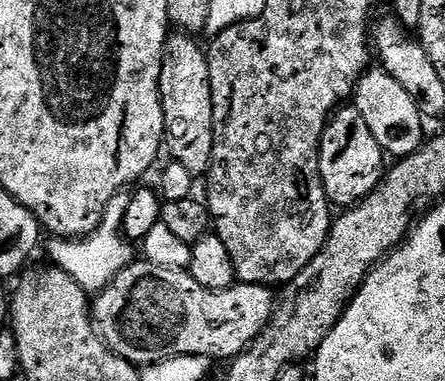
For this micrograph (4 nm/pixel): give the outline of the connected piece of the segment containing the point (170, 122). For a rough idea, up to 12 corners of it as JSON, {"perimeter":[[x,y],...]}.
{"perimeter":[[169,32],[160,102],[166,153],[200,179],[212,165],[207,52]]}

